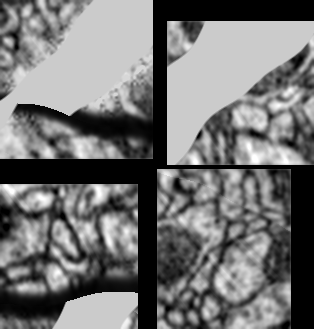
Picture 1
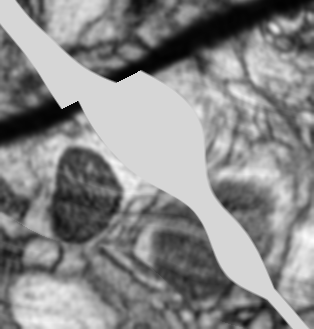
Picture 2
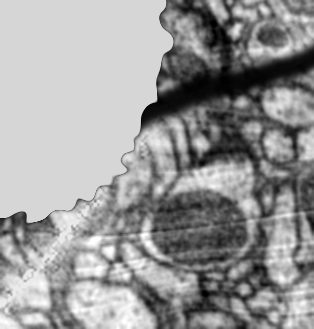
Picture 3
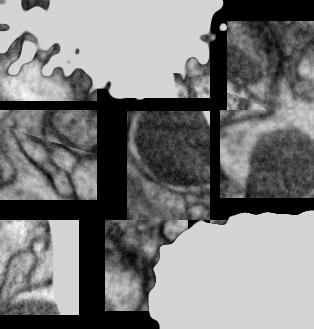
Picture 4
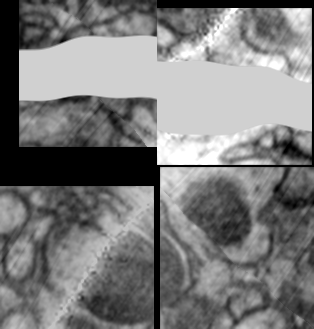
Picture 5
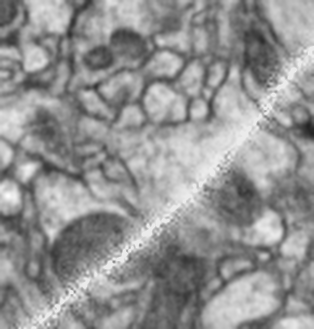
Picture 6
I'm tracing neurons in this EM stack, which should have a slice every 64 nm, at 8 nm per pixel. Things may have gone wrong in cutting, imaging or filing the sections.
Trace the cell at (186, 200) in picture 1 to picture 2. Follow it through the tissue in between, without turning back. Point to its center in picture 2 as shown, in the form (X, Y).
(239, 145)

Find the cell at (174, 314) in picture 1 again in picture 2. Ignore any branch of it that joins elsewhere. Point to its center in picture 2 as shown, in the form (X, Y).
(169, 317)

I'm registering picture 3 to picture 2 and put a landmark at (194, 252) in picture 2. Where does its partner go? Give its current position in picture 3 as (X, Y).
(198, 232)

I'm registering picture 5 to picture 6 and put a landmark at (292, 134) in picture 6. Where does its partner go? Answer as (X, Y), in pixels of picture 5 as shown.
(274, 152)

